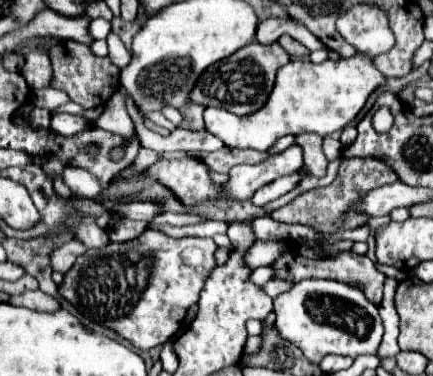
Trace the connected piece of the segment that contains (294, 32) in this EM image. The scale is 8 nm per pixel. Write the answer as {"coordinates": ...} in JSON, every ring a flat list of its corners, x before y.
{"coordinates":[[270,17,266,21,258,23,258,33,256,33,256,41,258,43,274,43,280,35,290,35,296,41,300,41,302,45,306,45,310,51,314,49,322,49,324,45,318,41,318,37,314,37,304,25,300,25,298,21,292,19,276,19]]}

